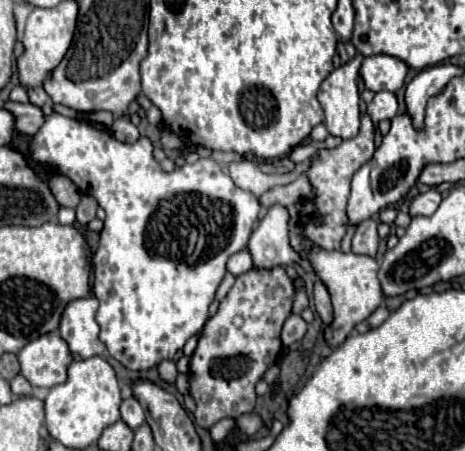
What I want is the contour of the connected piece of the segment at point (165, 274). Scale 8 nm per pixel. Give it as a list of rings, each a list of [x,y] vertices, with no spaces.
[[[60,114],[48,116],[42,130],[32,138],[30,158],[60,168],[78,190],[94,196],[106,212],[94,254],[92,292],[100,300],[96,320],[102,328],[100,338],[108,352],[130,370],[148,370],[160,360],[172,360],[176,350],[204,326],[208,306],[226,274],[226,260],[246,248],[260,212],[258,198],[238,188],[228,172],[212,158],[200,158],[194,164],[164,172],[154,158],[150,138],[142,136],[134,144],[122,144],[114,140],[108,130],[98,130],[86,120]]]

